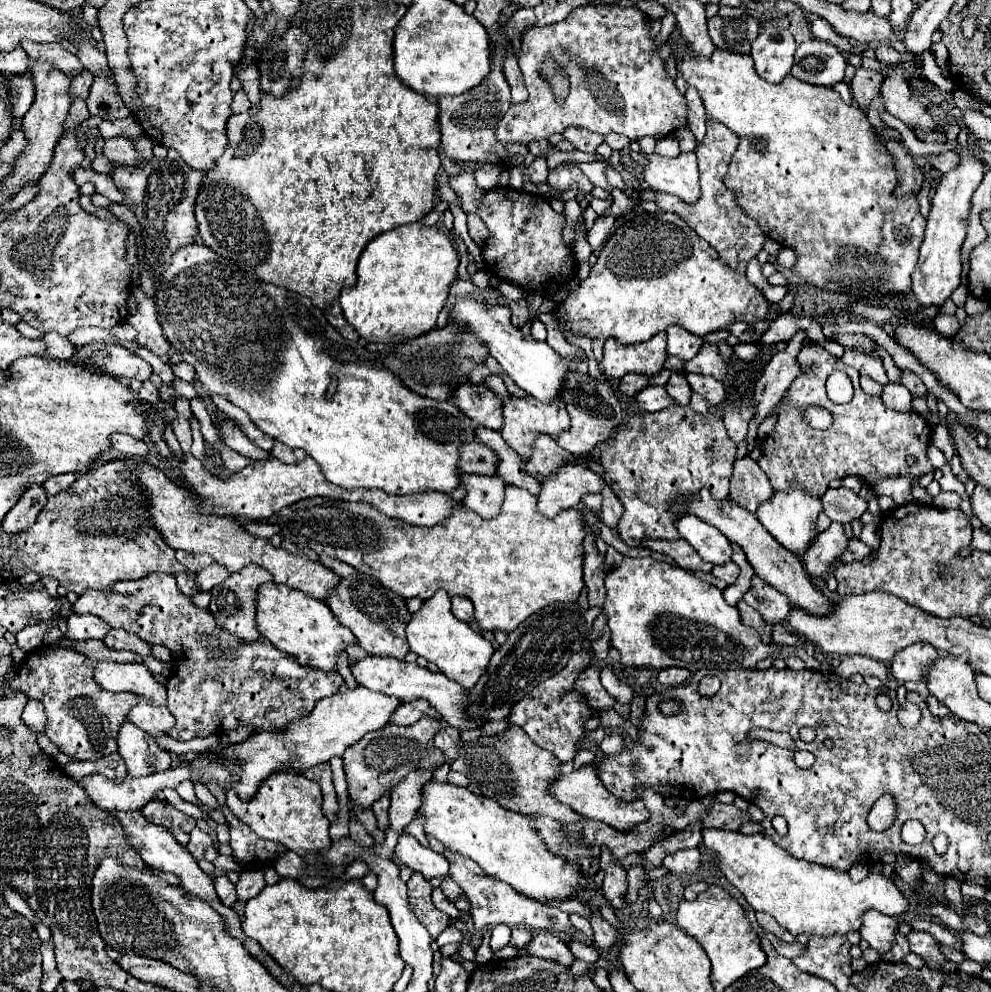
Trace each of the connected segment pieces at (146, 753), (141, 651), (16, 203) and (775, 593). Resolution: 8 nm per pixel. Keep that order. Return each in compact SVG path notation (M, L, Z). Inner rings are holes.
M124 719L116 741L118 753L126 761L130 777L144 777L170 769L170 753L164 751L154 737L142 733L142 729L138 729L134 723Z
M112 629L104 637L104 643L110 649L126 649L126 651L134 651L134 653L138 653L142 657L150 655L150 651L152 651L150 643L142 641L140 637L134 637L134 633L126 633L124 629Z
M38 185L28 186L22 189L13 199L3 204L2 210L5 212L13 212L20 209L20 207L30 202L38 194L39 190L40 188Z
M756 575L744 595L744 601L752 605L770 625L782 621L790 613L790 599Z

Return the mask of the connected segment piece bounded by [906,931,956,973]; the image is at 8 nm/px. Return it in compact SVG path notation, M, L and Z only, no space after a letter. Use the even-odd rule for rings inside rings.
M912 931L912 933L906 935L906 937L908 937L908 941L910 941L912 953L924 957L928 967L940 969L940 971L944 971L944 973L956 971L956 963L948 961L948 959L940 953L940 945L938 945L938 941L936 941L930 933L926 933L926 931Z

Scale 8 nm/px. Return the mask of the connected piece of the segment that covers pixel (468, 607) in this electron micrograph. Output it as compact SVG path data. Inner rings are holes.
M452 597L452 613L454 613L458 619L470 623L470 621L474 619L472 601L468 601L466 597Z

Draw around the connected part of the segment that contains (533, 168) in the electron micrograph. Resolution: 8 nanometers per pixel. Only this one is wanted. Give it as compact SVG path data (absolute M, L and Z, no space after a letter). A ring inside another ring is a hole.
M536 157L528 167L526 167L526 173L530 177L532 183L544 183L546 177L548 177L548 167L546 167L546 159L544 157Z

